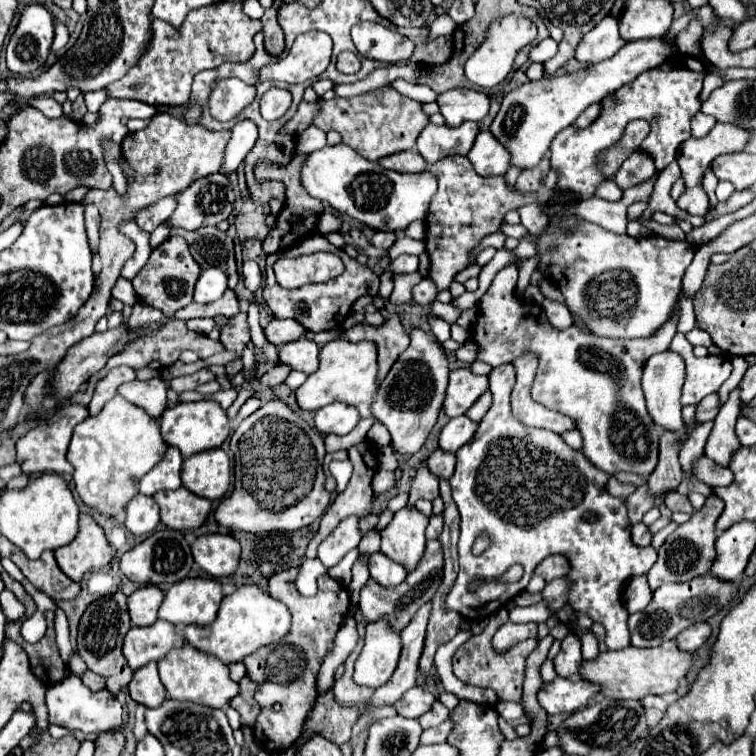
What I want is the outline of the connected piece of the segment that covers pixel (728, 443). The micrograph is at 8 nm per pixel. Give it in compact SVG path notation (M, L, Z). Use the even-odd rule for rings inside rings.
M735 388L729 394L727 404L719 410L719 414L715 418L715 426L713 426L707 446L705 446L705 456L709 460L713 460L717 466L727 468L733 452L737 452L741 448L741 442L735 436L735 422L737 422L739 412L741 412L739 388Z

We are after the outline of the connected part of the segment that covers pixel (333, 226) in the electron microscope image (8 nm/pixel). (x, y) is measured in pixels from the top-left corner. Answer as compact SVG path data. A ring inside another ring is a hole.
M323 212L321 218L319 218L319 232L323 236L331 234L331 232L339 232L343 226L343 220L337 216L337 214L331 214L331 212Z

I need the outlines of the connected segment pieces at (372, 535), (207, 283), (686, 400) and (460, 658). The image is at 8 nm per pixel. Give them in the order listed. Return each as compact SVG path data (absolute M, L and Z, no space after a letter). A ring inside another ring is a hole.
M375 529L371 530L364 536L359 545L359 557L361 556L370 556L375 552L380 551L381 536L377 532L373 532Z
M207 268L201 272L197 284L195 284L195 302L207 304L223 296L227 290L227 274L219 268Z
M677 334L673 338L669 350L679 352L679 356L683 356L683 362L687 368L681 404L699 404L707 394L717 392L733 370L731 360L725 356L695 358L693 346L687 342L687 338L683 334Z
M489 622L487 628L479 636L473 636L471 640L467 640L463 646L457 648L453 656L453 672L461 682L469 682L473 686L483 686L483 688L493 688L499 700L521 702L521 686L525 680L525 660L537 646L537 640L519 642L515 648L507 652L507 656L501 656L491 646L491 634L493 634L491 630L495 628L491 628L491 622Z

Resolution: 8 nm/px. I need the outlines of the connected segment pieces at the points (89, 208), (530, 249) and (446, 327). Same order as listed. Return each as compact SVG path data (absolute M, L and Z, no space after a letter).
M87 204L85 208L85 226L87 226L87 236L89 236L89 244L91 250L97 250L99 244L99 210L95 208L95 204Z
M531 238L521 240L519 246L517 246L513 252L515 252L519 258L531 258L531 256L535 256L535 240L531 240Z
M432 314L428 315L428 322L431 332L439 340L438 342L443 343L451 338L451 325L449 323Z

